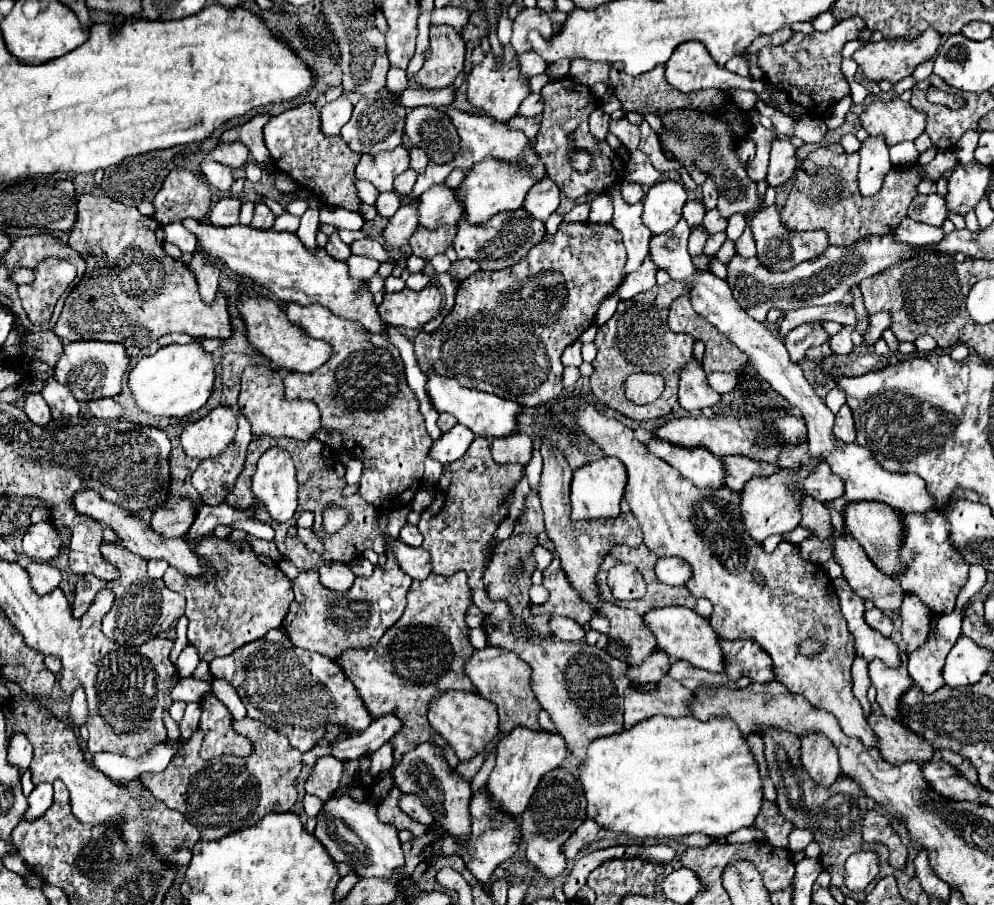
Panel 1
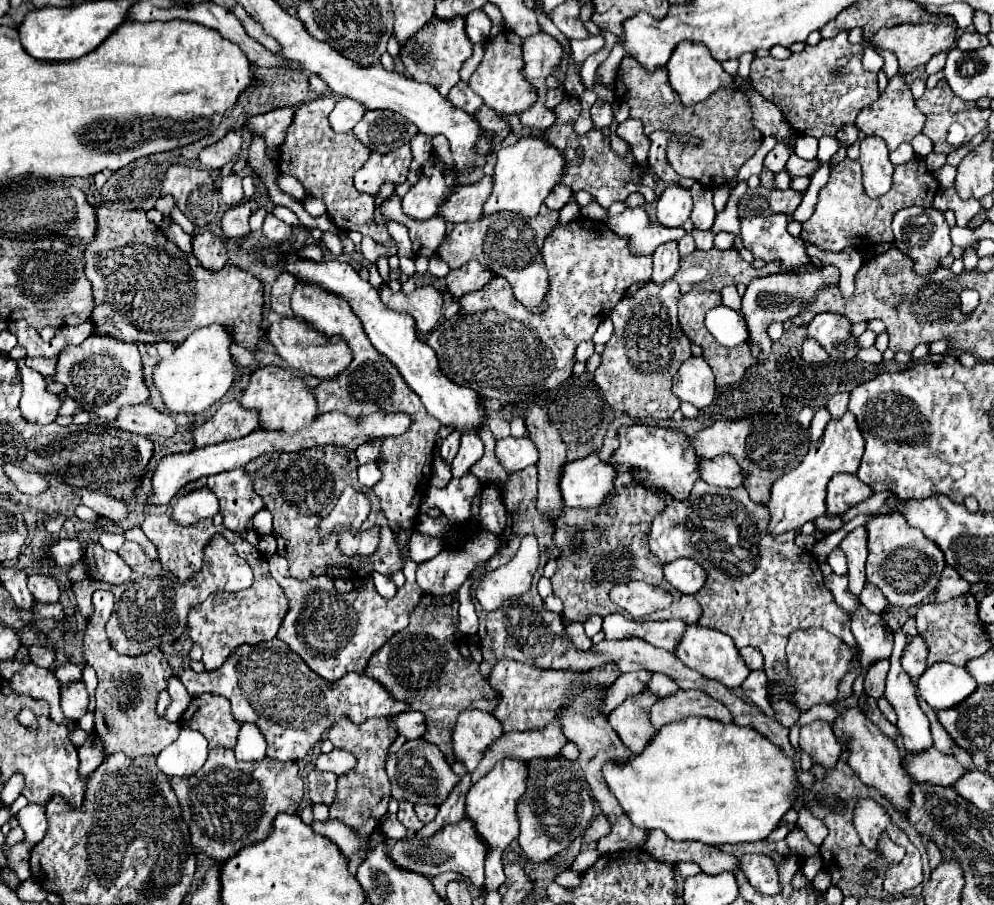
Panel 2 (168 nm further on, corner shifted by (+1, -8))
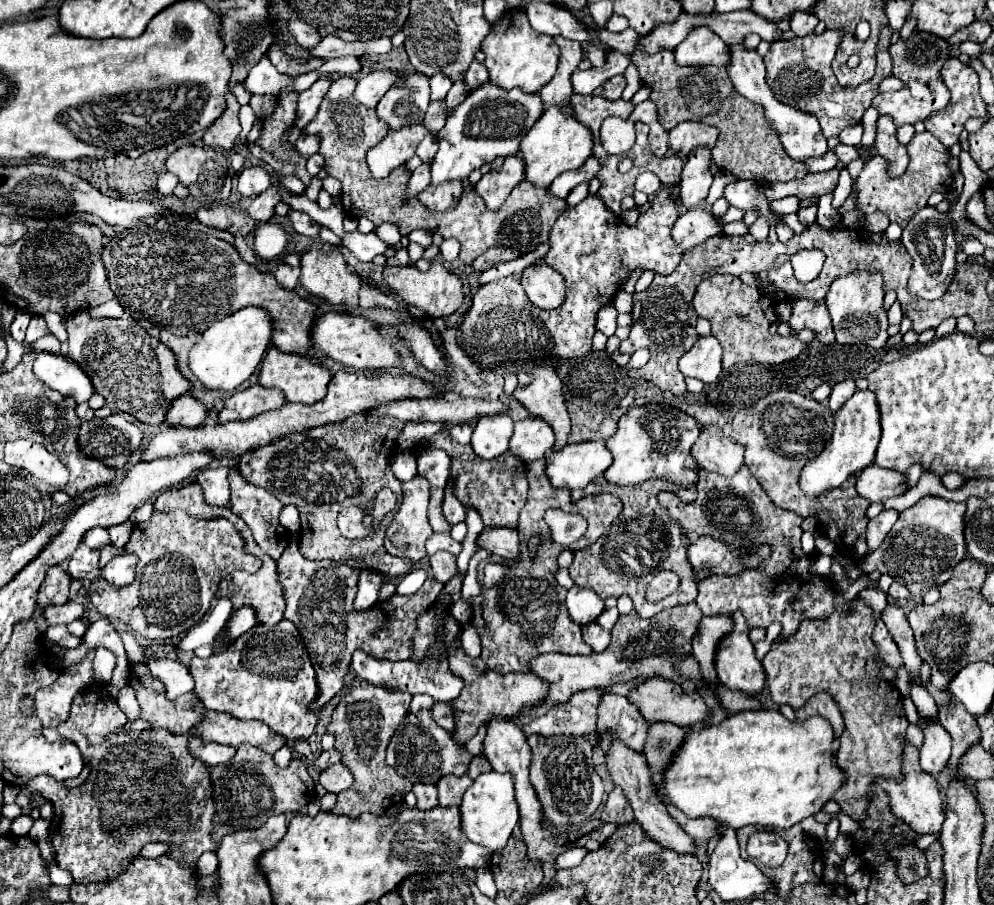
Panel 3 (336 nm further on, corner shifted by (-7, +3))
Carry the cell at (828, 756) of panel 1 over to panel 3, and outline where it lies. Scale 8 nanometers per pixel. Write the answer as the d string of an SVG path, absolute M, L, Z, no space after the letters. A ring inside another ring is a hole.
M820 692L820 694L812 696L800 710L796 710L796 720L802 722L802 720L806 720L808 716L814 716L814 714L828 718L832 728L834 728L836 738L840 738L840 734L844 732L844 722L842 722L838 704L832 700L832 696L828 696L826 692Z

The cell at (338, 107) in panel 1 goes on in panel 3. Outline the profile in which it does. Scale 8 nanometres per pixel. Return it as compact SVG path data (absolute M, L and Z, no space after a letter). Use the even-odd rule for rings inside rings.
M378 68L360 78L358 88L356 88L356 100L368 108L374 108L380 98L392 88L392 84L398 80L398 72L388 70L388 68Z

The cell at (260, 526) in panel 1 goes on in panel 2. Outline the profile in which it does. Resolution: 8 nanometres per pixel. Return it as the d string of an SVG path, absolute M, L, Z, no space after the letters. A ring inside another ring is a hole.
M260 535L258 551L260 551L264 557L272 557L272 555L276 553L276 539L274 539L274 535Z

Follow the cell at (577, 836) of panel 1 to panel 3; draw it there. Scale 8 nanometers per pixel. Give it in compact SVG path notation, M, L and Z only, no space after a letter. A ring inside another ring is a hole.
M616 786L602 808L602 822L614 822L614 824L628 824L634 820L632 806L628 804L628 798L624 796L622 788Z

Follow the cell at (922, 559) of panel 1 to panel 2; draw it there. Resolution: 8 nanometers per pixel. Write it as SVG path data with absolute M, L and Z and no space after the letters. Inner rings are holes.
M944 567L940 575L940 583L936 585L936 591L934 591L932 603L944 603L964 593L968 593L968 581L960 579L958 571L952 571L952 567Z

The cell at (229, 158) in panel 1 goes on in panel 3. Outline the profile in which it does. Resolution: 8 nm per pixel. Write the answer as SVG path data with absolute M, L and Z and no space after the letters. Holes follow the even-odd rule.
M228 92L224 114L204 134L206 146L218 148L218 150L230 150L234 146L234 142L242 130L240 122L238 122L238 110L240 110L240 104L236 102L234 94Z

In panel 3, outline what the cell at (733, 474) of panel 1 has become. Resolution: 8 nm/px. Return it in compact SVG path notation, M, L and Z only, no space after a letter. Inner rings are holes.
M710 424L700 430L696 444L692 446L692 456L700 464L700 468L734 476L738 468L744 464L744 446L734 444L718 426Z

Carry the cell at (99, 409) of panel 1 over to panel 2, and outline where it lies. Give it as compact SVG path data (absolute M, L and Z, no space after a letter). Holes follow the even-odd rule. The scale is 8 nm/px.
M150 405L122 407L118 411L118 417L114 419L114 427L138 435L148 435L148 437L156 437L156 435L172 437L178 429L170 415L160 413Z

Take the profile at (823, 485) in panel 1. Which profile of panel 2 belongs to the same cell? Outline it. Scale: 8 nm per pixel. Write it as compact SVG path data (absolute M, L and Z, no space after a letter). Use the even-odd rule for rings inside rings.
M838 473L830 479L826 489L826 513L838 515L850 509L852 505L868 499L872 495L872 489L862 483L856 475L850 473Z

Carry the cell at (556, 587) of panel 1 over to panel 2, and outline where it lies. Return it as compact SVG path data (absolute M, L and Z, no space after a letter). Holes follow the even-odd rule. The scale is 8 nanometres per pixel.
M628 483L628 485L616 485L612 495L608 497L608 501L600 509L564 508L560 519L556 522L554 532L554 543L560 549L560 557L556 559L556 565L558 565L556 573L550 579L554 595L560 597L562 603L564 603L564 609L562 609L562 619L564 621L580 621L580 623L584 623L592 615L598 615L598 617L606 617L610 613L626 615L620 607L616 607L616 603L610 601L608 591L610 591L610 587L614 583L624 583L624 581L630 581L630 579L640 579L640 581L646 581L646 583L668 589L668 593L672 595L672 605L666 609L666 619L682 619L686 623L696 623L700 619L700 605L696 603L694 595L684 595L684 593L674 591L662 577L662 563L658 559L654 559L654 555L648 549L646 533L648 533L652 517L662 507L664 507L664 503L656 495L652 495L648 489ZM576 531L584 533L583 539L586 539L586 543L584 543L582 549L572 547L572 535Z

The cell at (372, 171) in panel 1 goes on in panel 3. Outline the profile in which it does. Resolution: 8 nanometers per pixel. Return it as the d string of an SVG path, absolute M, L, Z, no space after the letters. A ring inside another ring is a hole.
M424 124L408 126L408 128L398 128L398 130L388 130L388 134L368 152L368 166L374 178L384 178L388 176L394 168L402 166L408 162L414 152L418 142L428 134Z

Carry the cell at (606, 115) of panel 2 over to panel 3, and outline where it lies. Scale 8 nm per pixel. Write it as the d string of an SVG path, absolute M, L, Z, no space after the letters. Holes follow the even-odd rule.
M622 74L612 76L612 78L608 78L608 80L602 84L602 88L604 88L604 92L602 92L604 98L608 98L608 100L618 100L618 98L622 96L624 88L626 88L626 78L624 78Z

